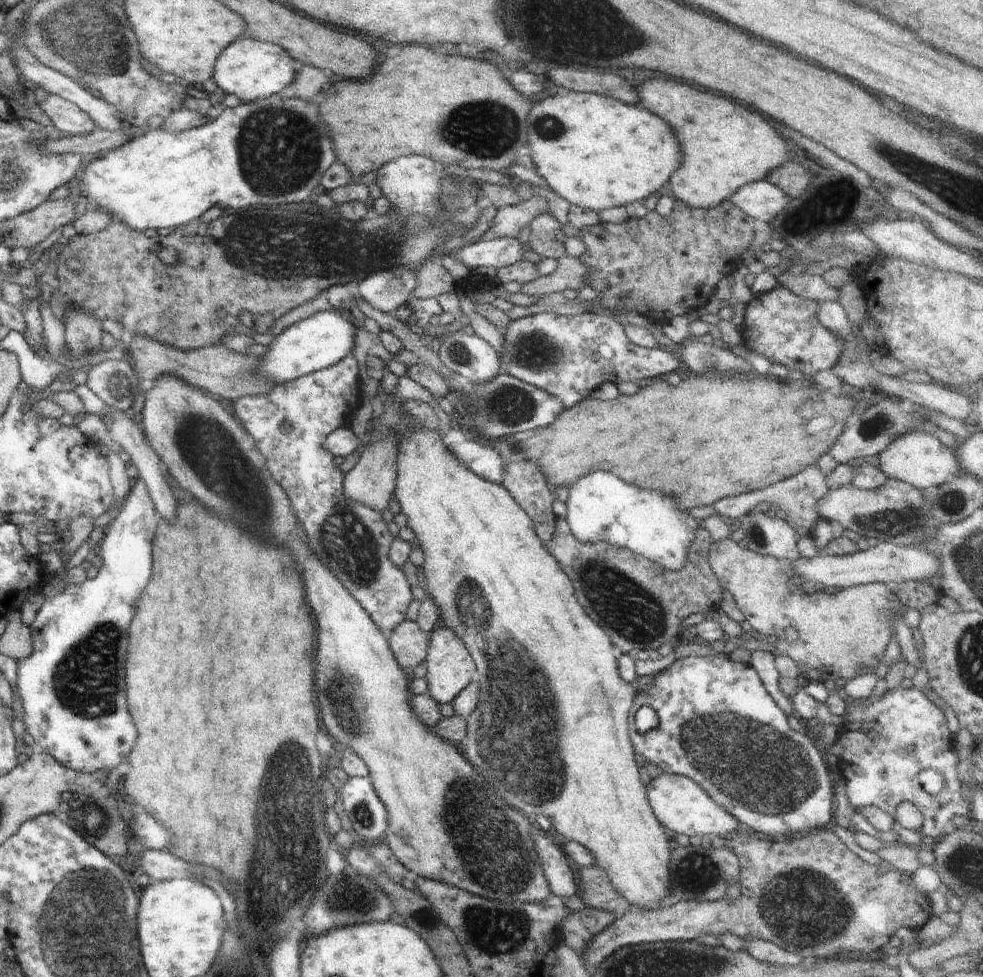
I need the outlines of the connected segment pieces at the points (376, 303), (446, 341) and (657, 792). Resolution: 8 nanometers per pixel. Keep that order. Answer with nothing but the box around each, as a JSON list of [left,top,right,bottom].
[[356,266,417,314],[439,330,500,386],[646,772,740,836]]

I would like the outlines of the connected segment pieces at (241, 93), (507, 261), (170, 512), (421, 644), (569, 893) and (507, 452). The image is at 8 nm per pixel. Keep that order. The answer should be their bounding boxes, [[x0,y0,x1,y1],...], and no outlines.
[[213,36,298,103],[451,236,526,270],[109,409,176,522],[387,619,429,668],[534,832,579,900],[491,439,556,546]]

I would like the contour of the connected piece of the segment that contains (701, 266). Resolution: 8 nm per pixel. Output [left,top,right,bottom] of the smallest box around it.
[577,199,755,326]

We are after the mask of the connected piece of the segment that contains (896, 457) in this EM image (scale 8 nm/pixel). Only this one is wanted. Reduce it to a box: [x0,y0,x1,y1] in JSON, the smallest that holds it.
[876,429,961,491]

